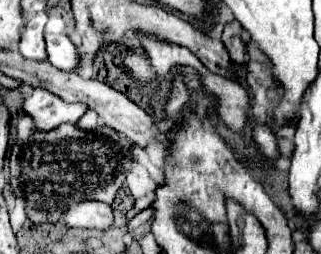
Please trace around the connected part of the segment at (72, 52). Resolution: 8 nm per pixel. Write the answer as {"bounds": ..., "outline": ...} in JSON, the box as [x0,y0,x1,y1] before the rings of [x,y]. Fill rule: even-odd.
{"bounds":[47,33,79,71],"outline":[[[47,33],[49,63],[61,71],[75,71],[79,65],[79,51],[67,35]]]}

